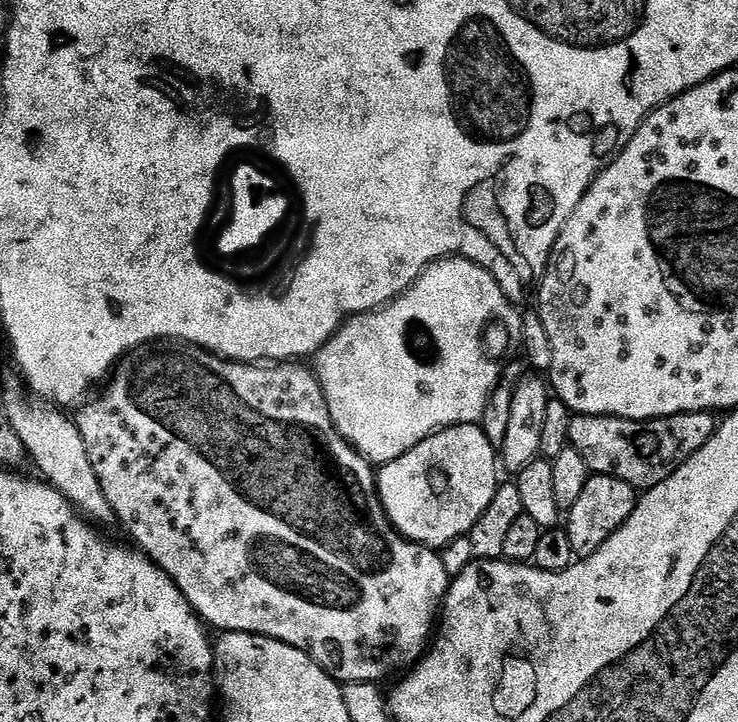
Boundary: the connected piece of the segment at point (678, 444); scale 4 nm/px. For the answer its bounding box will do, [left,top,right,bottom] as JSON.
[569,412,718,490]

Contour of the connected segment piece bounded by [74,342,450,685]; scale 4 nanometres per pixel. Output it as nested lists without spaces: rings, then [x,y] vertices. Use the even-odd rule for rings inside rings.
[[[179,342],[173,343],[171,346],[145,346],[135,352],[128,353],[116,365],[110,379],[107,381],[106,387],[108,389],[101,394],[100,401],[93,408],[85,407],[80,410],[85,410],[85,412],[77,411],[74,419],[78,430],[82,434],[82,442],[86,444],[86,454],[90,454],[90,466],[94,466],[94,474],[102,486],[102,494],[106,496],[106,502],[110,502],[119,527],[124,527],[132,535],[133,541],[131,540],[131,543],[144,555],[151,558],[176,583],[178,590],[182,590],[182,594],[188,599],[190,606],[199,614],[205,625],[211,626],[213,629],[215,629],[214,627],[220,628],[221,633],[252,632],[256,636],[265,636],[266,638],[274,638],[278,642],[286,642],[290,646],[308,653],[319,668],[324,669],[333,680],[341,685],[376,684],[381,682],[380,680],[386,679],[395,668],[411,670],[420,663],[430,641],[433,639],[434,629],[437,627],[438,617],[442,612],[444,598],[448,594],[450,578],[446,574],[444,567],[442,567],[442,558],[437,549],[428,548],[424,544],[416,544],[413,540],[407,540],[388,521],[388,515],[382,511],[380,506],[380,492],[376,489],[377,473],[374,471],[373,465],[365,460],[348,441],[340,437],[334,422],[330,418],[330,410],[326,406],[326,400],[320,389],[320,381],[315,371],[311,367],[303,368],[304,366],[300,362],[239,364],[237,360],[224,360],[220,356],[215,356],[213,352],[208,352],[205,348],[193,348]]]

